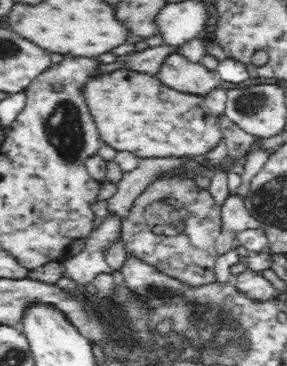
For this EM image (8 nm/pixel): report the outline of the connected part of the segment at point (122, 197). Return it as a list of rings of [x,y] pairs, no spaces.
[[[165,157],[165,158],[142,158],[140,165],[132,171],[124,172],[117,184],[117,191],[113,197],[108,199],[108,210],[110,214],[118,214],[126,218],[130,215],[135,200],[144,193],[144,190],[156,181],[158,173],[180,167],[189,157]]]

